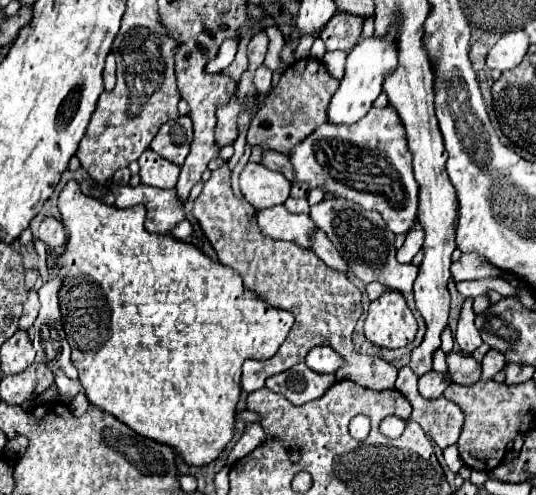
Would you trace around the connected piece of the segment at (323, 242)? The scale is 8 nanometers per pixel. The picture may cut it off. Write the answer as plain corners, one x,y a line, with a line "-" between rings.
316,228
312,234
310,234
310,244
312,244
312,252
316,252
328,266
336,268
336,270
342,270
346,272
348,266
346,262
342,260
342,256
338,254
338,250
330,244
328,236
324,236
324,232
320,228

